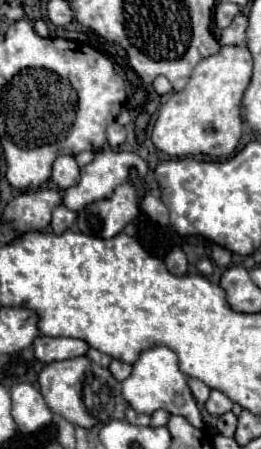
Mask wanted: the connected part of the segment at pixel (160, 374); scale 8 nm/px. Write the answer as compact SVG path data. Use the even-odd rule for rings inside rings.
M154 347L140 355L140 359L132 365L132 375L122 381L122 395L124 399L134 407L136 413L152 415L158 409L164 409L172 415L182 415L190 425L204 429L200 407L196 405L196 399L188 387L186 375L178 367L178 355L168 347Z

